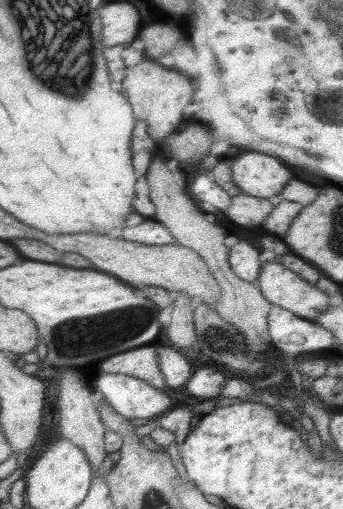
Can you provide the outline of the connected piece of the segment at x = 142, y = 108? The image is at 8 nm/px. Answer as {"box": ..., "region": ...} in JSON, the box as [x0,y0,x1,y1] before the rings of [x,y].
{"box":[121,58,193,142],"region":[[[143,58],[137,66],[127,68],[127,74],[121,82],[121,88],[123,88],[121,94],[129,100],[129,104],[133,108],[133,116],[137,118],[137,122],[147,124],[147,134],[155,142],[163,140],[175,128],[179,128],[181,112],[193,96],[191,84],[185,76],[181,76],[169,68],[163,68],[157,60],[147,60],[147,58]]]}

